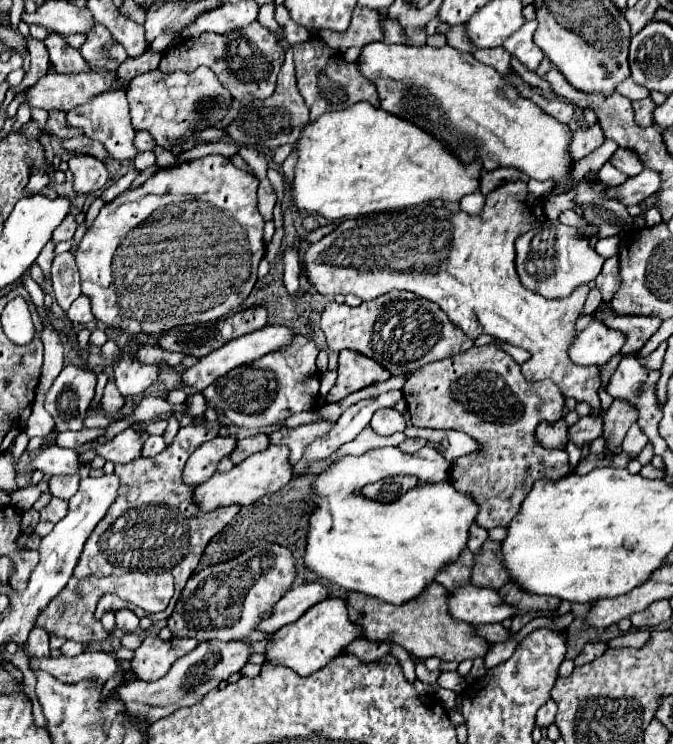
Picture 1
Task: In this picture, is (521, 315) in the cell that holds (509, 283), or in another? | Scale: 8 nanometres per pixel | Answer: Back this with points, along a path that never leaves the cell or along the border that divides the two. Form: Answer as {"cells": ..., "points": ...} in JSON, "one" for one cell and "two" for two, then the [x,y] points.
{"cells":"one","points":[[518,319]]}

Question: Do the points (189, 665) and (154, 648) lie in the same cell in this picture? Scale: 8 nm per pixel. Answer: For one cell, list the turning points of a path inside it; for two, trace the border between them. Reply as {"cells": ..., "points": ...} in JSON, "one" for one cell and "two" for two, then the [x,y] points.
{"cells":"two","points":[[138,678],[144,682],[155,682],[157,679],[162,679],[171,670],[175,661],[193,651],[198,643]]}

